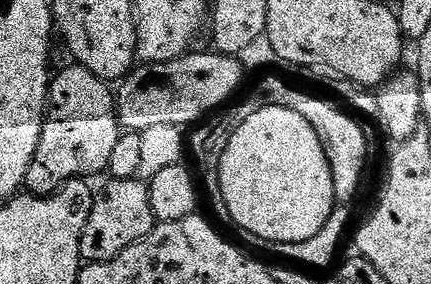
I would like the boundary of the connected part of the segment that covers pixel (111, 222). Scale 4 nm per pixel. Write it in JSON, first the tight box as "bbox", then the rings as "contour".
{"bbox":[81,180,155,263],"contour":[[[110,180],[108,184],[102,193],[100,190],[94,196],[91,219],[87,219],[87,227],[83,227],[81,260],[85,263],[115,259],[120,253],[127,251],[127,247],[142,241],[155,224],[151,211],[151,195],[144,180]]]}

